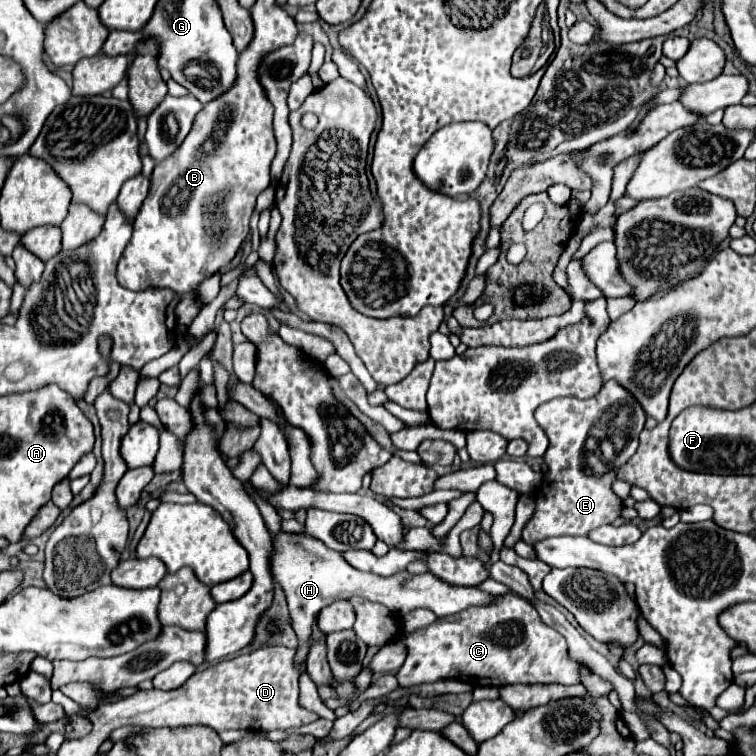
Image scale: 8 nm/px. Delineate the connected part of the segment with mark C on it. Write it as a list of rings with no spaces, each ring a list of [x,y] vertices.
[[[518,594],[498,596],[490,606],[468,608],[464,612],[438,618],[434,624],[406,632],[400,638],[408,650],[406,662],[396,674],[398,686],[414,686],[444,678],[464,680],[472,686],[506,686],[506,684],[578,684],[578,664],[568,658],[568,646],[562,634],[546,626],[536,608]]]

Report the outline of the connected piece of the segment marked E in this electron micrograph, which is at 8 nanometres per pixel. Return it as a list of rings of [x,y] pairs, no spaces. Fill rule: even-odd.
[[[608,380],[602,390],[588,400],[578,400],[574,396],[550,400],[546,404],[540,404],[534,416],[550,440],[550,446],[544,454],[548,472],[544,474],[544,482],[536,490],[536,512],[526,524],[522,538],[528,544],[534,544],[550,536],[588,534],[602,524],[612,524],[622,510],[622,500],[612,492],[612,482],[616,480],[618,466],[626,464],[638,448],[638,434],[642,432],[646,422],[646,412],[642,412],[642,406],[616,380]]]

